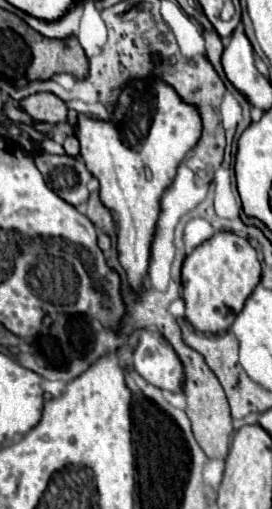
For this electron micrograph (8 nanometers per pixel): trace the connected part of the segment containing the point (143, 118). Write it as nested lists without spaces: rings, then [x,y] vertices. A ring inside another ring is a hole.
[[[158,76],[134,78],[128,86],[122,86],[118,104],[110,114],[110,120],[96,120],[88,114],[78,116],[76,124],[76,138],[80,140],[80,154],[92,172],[94,178],[100,182],[100,200],[112,212],[116,228],[118,228],[118,260],[126,270],[128,284],[134,292],[140,292],[146,284],[150,250],[156,230],[156,218],[160,216],[160,198],[164,190],[170,186],[172,178],[176,176],[178,166],[188,156],[188,152],[200,142],[202,136],[202,120],[198,108],[184,102],[172,86],[168,86]]]

